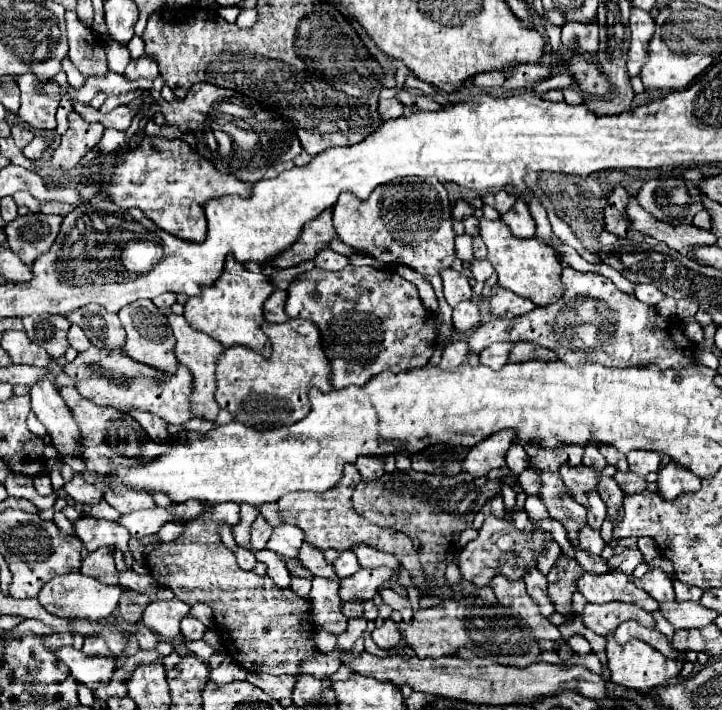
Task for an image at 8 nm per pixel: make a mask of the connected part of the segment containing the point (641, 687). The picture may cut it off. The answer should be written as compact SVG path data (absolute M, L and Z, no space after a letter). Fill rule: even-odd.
M607 636L607 658L609 658L609 670L611 670L611 682L621 684L625 688L637 690L641 694L649 694L651 688L665 686L669 680L673 680L681 672L681 662L665 658L661 652L651 648L649 644L643 644L641 640L631 640L627 644L617 644L615 638Z

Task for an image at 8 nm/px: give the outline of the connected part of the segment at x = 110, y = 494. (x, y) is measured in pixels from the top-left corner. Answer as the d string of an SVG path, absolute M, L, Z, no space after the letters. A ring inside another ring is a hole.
M127 486L107 488L107 496L103 496L103 498L105 498L105 502L109 506L119 510L121 514L135 512L135 510L141 510L141 508L155 508L150 494L147 494L147 492L135 492L131 488L127 488Z

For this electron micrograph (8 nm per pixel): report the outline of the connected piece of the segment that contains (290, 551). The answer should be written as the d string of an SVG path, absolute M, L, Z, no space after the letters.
M285 524L285 526L273 528L273 534L267 542L267 548L285 556L285 558L297 558L303 542L305 542L305 534L299 528Z

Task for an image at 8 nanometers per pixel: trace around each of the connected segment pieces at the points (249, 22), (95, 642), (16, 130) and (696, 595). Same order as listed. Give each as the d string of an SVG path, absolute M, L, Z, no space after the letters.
M243 8L235 24L237 24L239 28L251 28L255 22L257 22L257 12L255 12L255 8Z
M87 636L83 644L83 652L89 656L109 656L111 650L107 648L105 640L101 636Z
M13 126L11 136L13 136L13 140L15 140L15 144L19 148L25 148L33 140L33 132L29 128L25 128L25 126Z
M673 580L673 586L675 586L675 596L677 600L695 600L699 602L701 596L703 596L703 590L701 588L695 588L695 586L687 586L679 580Z

